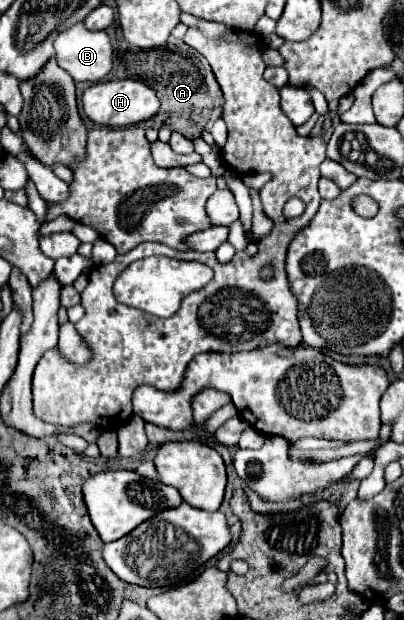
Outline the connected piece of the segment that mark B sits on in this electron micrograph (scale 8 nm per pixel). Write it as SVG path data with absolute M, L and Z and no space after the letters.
M76 23L76 27L66 29L60 33L60 37L54 41L56 49L56 61L58 65L72 75L74 81L100 81L104 79L112 69L112 43L106 31L88 31L84 23Z

